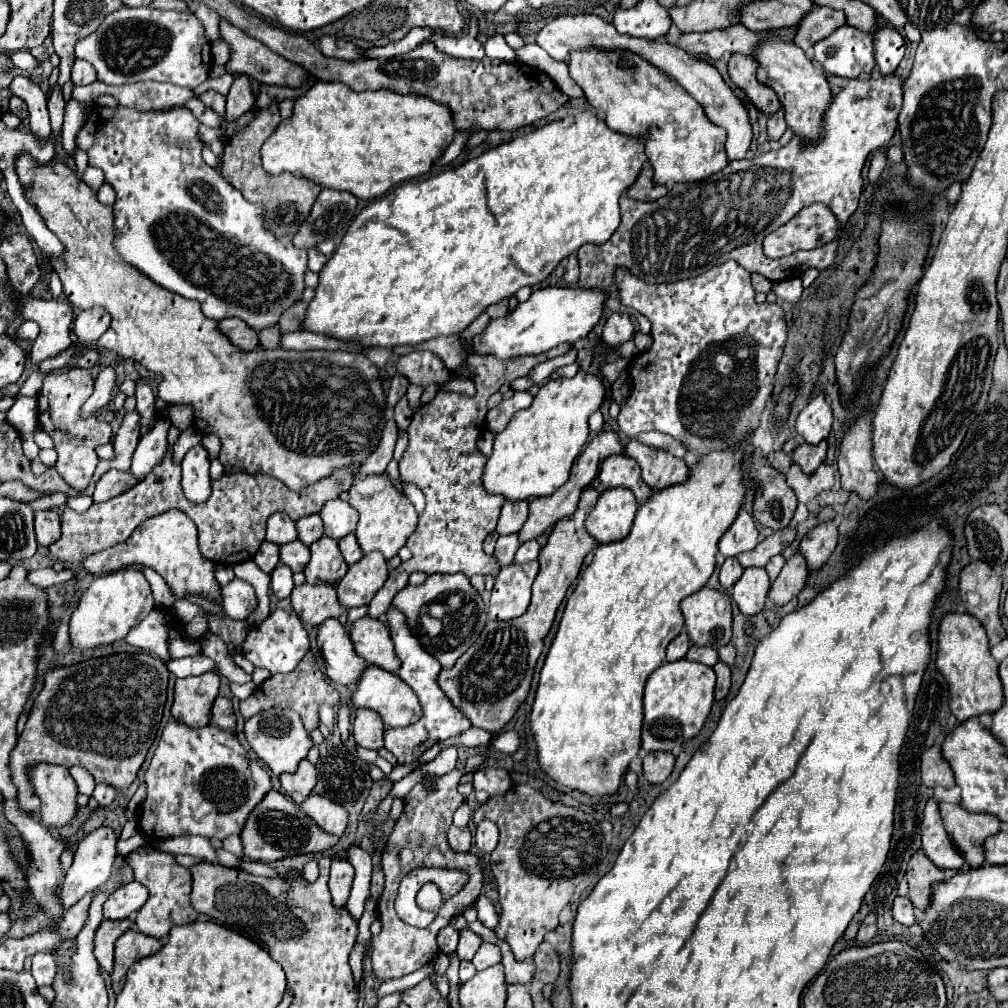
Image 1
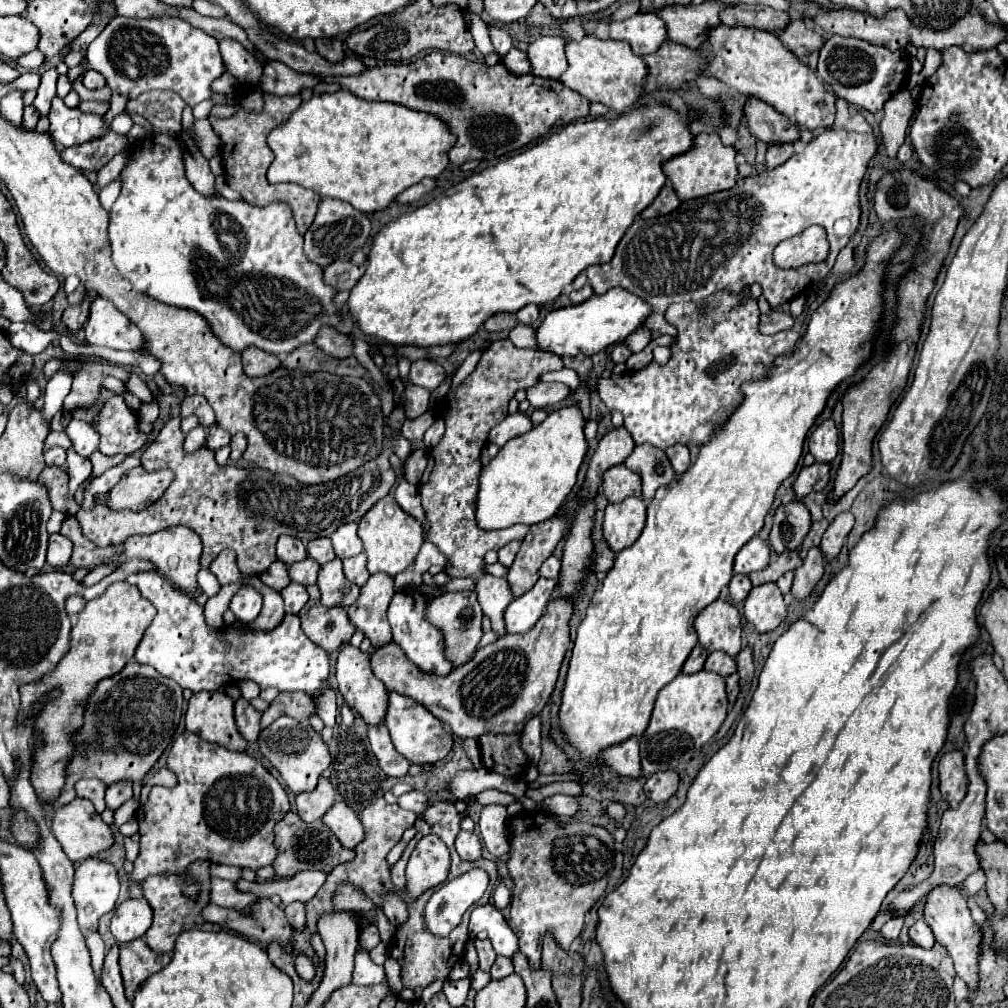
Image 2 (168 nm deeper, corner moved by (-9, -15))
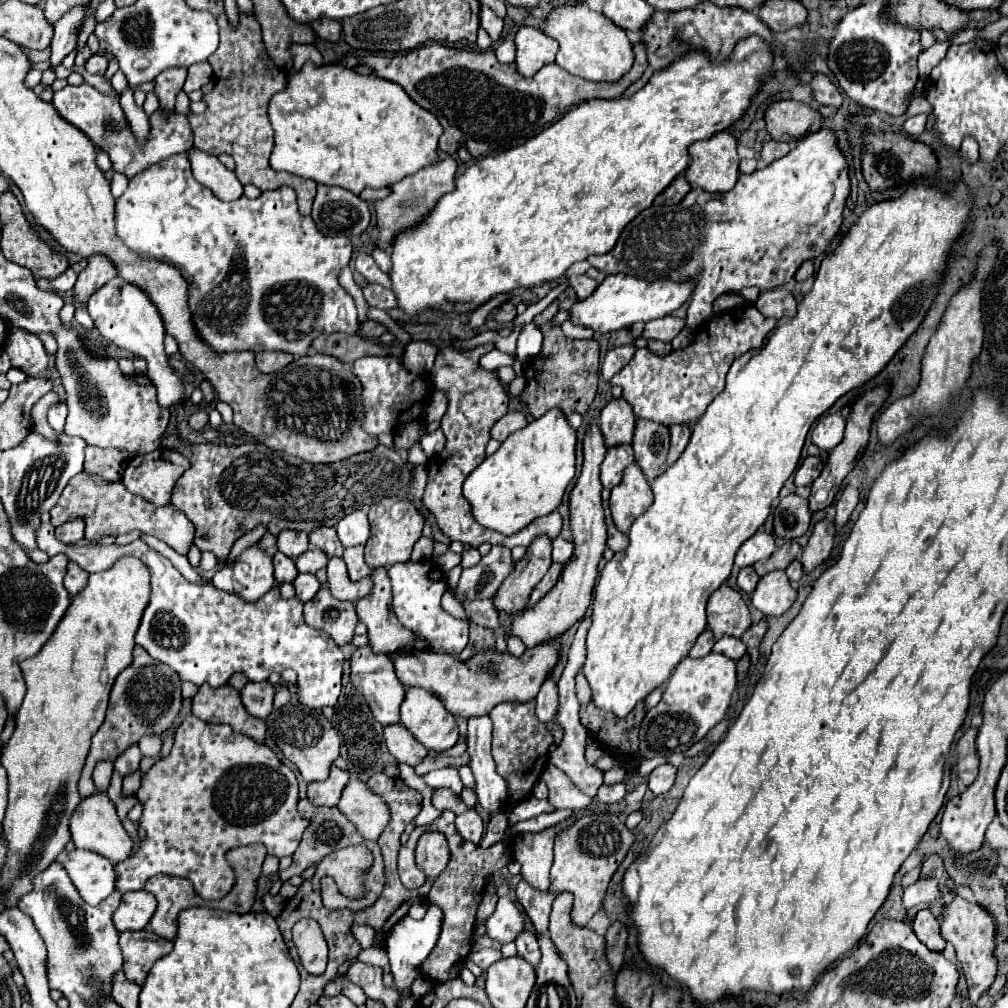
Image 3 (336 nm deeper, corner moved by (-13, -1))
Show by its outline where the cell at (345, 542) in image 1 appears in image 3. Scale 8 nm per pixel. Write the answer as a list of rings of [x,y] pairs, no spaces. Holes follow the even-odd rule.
[[[363,545],[345,549],[343,561],[345,561],[345,565],[347,565],[347,571],[349,571],[351,581],[359,581],[359,579],[363,579],[363,577],[369,577],[371,567],[367,567],[367,563],[365,563],[365,559],[363,559]]]

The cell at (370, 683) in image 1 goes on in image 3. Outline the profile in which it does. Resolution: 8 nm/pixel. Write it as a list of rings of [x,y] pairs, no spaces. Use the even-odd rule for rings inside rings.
[[[407,689],[407,697],[401,705],[401,723],[419,743],[435,753],[451,749],[459,739],[455,717],[435,695],[423,689]]]

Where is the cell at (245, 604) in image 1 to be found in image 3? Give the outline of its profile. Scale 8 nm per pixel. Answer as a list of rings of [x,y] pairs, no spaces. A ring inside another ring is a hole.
[[[251,545],[233,563],[225,563],[215,571],[213,585],[245,601],[257,601],[275,585],[273,557]]]

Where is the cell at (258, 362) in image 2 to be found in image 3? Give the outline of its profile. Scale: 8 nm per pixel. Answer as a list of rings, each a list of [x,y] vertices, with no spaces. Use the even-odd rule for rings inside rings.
[[[263,351],[263,353],[257,353],[255,355],[255,361],[257,361],[257,369],[261,373],[275,373],[283,367],[287,367],[293,357],[287,355],[287,353],[273,353],[273,351]]]

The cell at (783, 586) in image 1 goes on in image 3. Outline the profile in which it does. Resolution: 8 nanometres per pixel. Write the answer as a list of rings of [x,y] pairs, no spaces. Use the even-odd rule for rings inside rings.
[[[821,519],[815,523],[813,533],[809,537],[809,543],[803,547],[801,563],[803,569],[809,573],[817,565],[821,565],[833,551],[835,545],[835,523],[833,519]]]

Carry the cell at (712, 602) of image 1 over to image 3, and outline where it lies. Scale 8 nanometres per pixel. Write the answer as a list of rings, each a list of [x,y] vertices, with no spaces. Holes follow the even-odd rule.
[[[721,585],[707,603],[707,623],[715,637],[741,637],[751,627],[751,613],[739,591]]]

